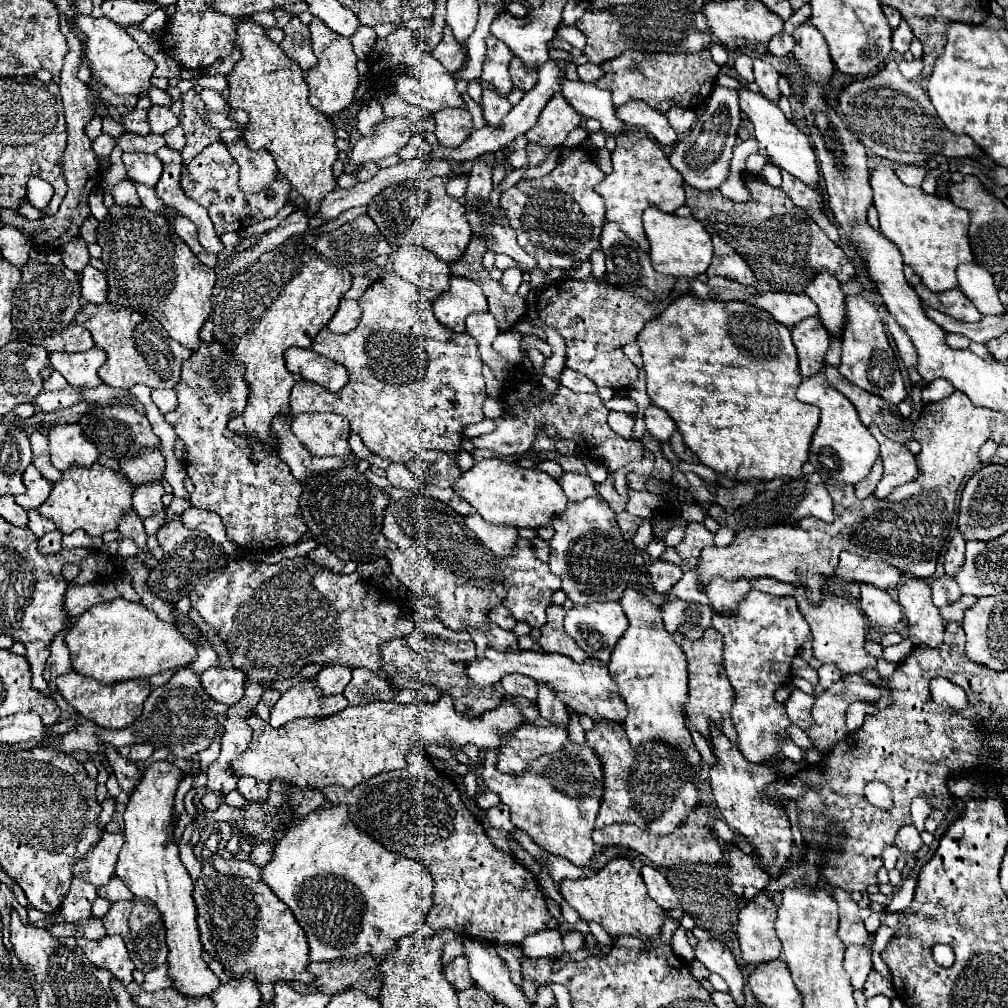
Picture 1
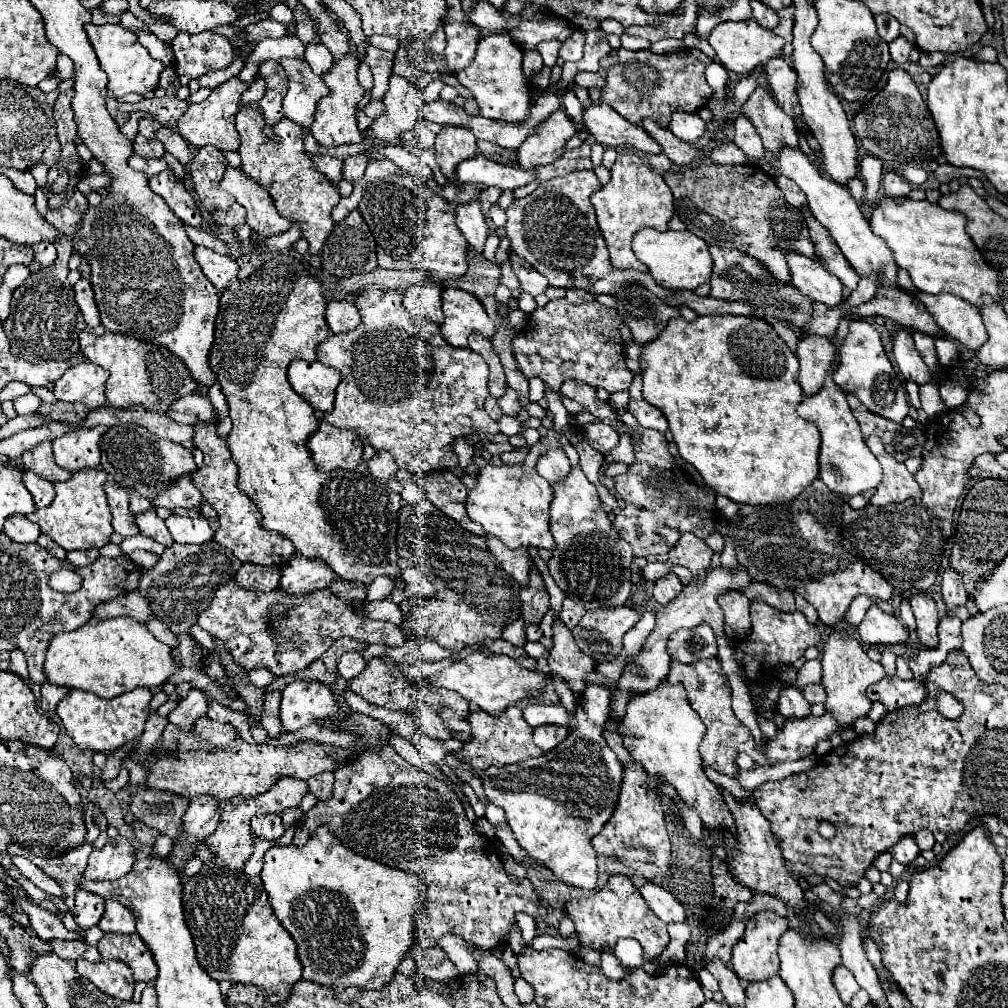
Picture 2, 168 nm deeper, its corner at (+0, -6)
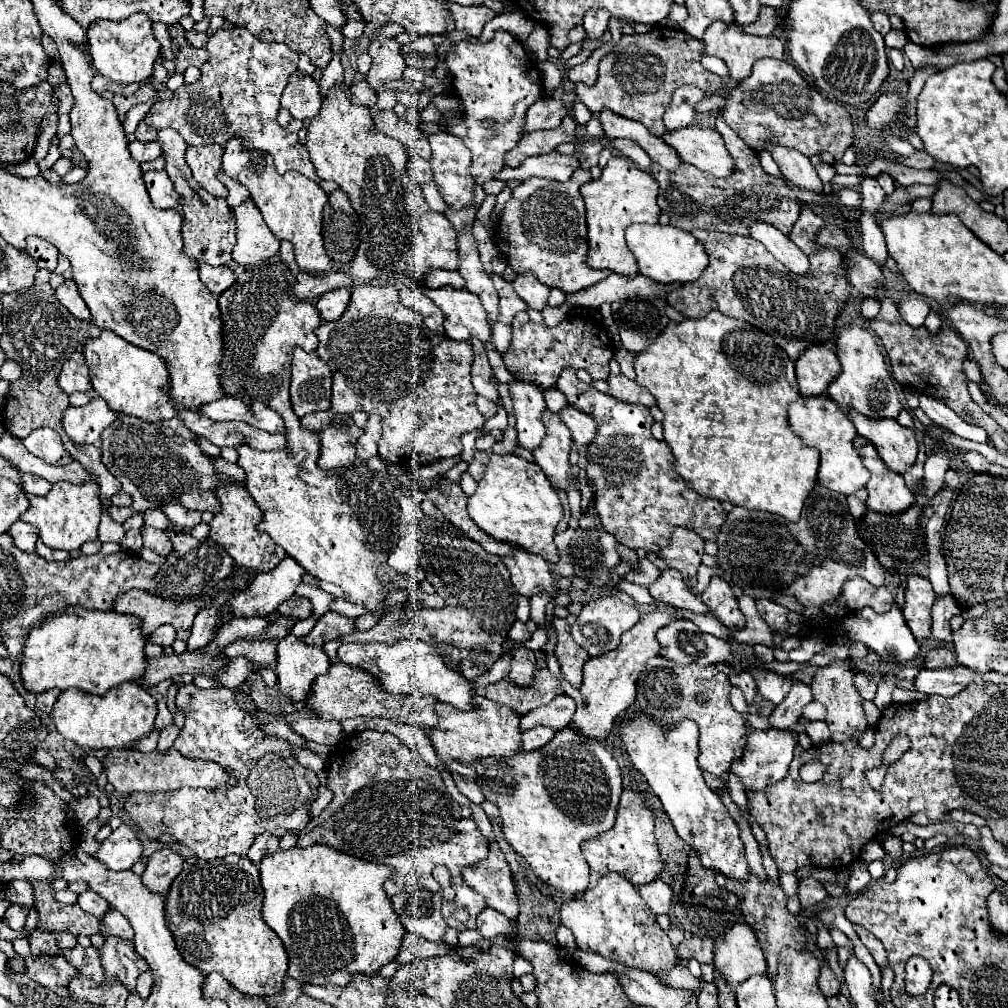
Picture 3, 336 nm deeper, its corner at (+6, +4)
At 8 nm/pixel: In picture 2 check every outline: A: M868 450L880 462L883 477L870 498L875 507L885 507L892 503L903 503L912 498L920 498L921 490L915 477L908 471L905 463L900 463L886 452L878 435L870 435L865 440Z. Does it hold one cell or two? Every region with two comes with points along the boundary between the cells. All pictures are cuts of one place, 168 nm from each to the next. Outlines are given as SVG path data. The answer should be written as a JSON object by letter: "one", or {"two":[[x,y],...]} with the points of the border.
{"A":"one"}

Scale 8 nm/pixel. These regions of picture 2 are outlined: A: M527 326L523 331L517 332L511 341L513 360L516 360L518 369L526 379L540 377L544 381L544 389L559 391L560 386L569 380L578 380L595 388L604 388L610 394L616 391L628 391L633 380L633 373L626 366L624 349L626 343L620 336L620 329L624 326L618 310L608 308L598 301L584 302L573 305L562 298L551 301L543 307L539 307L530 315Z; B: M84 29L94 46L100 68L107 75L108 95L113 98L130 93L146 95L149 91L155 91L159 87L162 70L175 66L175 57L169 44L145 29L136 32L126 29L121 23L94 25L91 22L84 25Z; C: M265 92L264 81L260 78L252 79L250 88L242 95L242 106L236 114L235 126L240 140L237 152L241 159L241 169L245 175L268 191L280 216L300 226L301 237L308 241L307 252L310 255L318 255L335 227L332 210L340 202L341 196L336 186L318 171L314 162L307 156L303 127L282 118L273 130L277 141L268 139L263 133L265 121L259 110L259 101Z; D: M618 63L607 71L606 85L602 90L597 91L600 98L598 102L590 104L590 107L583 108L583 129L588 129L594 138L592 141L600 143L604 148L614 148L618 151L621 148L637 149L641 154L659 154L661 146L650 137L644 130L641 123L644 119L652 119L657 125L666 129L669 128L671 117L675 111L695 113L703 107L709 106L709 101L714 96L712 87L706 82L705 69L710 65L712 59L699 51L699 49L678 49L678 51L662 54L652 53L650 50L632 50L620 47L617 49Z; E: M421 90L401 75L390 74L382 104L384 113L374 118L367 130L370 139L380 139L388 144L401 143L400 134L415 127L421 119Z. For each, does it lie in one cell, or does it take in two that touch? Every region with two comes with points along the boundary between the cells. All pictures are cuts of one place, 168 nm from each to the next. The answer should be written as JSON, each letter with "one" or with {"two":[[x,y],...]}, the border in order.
{"A":"one","B":{"two":[[137,32],[138,39],[145,48],[165,67]]},"C":"one","D":{"two":[[598,102],[605,102],[633,124],[640,124]]},"E":"one"}

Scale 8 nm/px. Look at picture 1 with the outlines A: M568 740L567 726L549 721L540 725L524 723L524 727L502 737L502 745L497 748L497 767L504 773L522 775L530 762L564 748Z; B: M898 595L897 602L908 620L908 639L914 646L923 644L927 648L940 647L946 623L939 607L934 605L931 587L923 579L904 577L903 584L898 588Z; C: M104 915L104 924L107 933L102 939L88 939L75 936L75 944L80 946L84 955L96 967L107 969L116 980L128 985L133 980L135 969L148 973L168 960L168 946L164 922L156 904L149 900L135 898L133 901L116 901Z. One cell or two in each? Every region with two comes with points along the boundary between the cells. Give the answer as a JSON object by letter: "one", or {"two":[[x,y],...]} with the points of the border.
{"A":"one","B":"one","C":{"two":[[106,934],[116,934],[123,939],[128,956],[135,968]]}}

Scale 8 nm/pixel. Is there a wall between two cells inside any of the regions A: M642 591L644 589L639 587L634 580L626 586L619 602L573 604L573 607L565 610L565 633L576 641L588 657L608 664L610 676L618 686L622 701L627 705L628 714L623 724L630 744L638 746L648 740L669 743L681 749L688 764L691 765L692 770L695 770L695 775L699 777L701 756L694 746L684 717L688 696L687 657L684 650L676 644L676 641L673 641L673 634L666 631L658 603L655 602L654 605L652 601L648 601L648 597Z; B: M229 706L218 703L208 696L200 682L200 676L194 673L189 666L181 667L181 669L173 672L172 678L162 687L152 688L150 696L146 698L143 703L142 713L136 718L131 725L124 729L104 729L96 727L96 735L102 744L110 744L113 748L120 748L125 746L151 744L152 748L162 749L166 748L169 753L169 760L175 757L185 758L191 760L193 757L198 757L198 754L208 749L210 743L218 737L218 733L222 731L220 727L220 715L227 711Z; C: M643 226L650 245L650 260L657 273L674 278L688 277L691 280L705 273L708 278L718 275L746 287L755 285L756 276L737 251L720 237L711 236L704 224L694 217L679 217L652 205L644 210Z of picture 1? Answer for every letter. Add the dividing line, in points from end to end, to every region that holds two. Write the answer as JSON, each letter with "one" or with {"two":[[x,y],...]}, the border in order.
{"A":{"two":[[619,602],[628,624],[617,640],[608,663]]},"B":"one","C":{"two":[[711,236],[712,257],[705,272]]}}

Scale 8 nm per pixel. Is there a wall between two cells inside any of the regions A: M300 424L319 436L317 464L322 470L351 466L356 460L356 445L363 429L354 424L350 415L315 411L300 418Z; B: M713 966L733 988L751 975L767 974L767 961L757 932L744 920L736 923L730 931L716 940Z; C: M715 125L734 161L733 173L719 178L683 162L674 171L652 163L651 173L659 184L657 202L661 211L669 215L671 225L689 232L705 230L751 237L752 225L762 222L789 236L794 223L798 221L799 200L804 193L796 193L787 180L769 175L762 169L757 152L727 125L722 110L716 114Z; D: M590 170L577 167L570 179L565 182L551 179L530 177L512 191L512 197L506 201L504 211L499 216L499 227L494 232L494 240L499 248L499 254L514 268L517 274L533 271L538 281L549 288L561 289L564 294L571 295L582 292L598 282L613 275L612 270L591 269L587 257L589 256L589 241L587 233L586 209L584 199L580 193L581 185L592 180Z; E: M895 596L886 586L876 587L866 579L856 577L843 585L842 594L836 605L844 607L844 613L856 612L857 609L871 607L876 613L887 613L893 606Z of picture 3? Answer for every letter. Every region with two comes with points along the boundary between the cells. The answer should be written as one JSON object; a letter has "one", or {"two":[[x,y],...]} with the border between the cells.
{"A":"one","B":"one","C":"one","D":"one","E":"one"}

